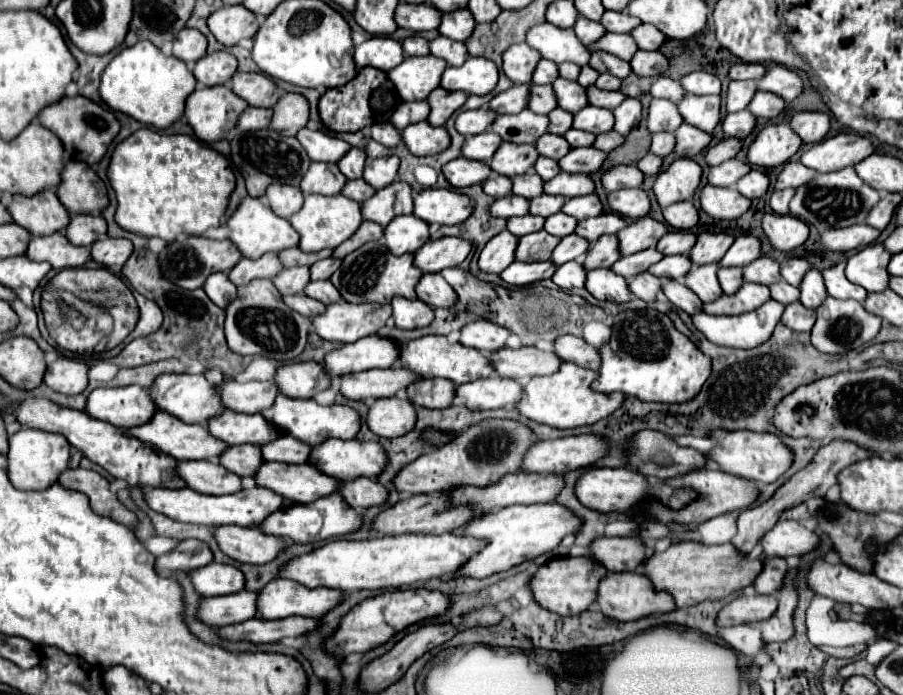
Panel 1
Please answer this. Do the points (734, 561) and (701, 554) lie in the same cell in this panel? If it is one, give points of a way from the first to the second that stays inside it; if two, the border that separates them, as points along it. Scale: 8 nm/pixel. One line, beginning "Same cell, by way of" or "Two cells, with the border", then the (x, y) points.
Same cell, by way of (717, 561)

